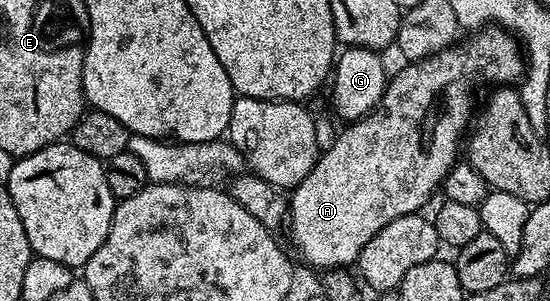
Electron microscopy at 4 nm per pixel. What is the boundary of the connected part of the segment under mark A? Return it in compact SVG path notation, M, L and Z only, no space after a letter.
M490 26L473 36L476 37L464 45L447 48L425 60L405 63L405 68L387 81L380 104L367 116L345 127L348 129L337 135L334 146L323 149L314 170L302 178L297 188L291 189L287 223L290 228L292 224L292 240L310 267L347 269L347 264L355 265L359 261L362 246L366 246L382 226L399 216L419 213L423 209L420 207L435 192L437 195L446 174L450 174L458 162L456 155L459 152L461 155L462 141L474 120L472 91L483 84L512 86L523 77L526 60L520 42L514 36Z

